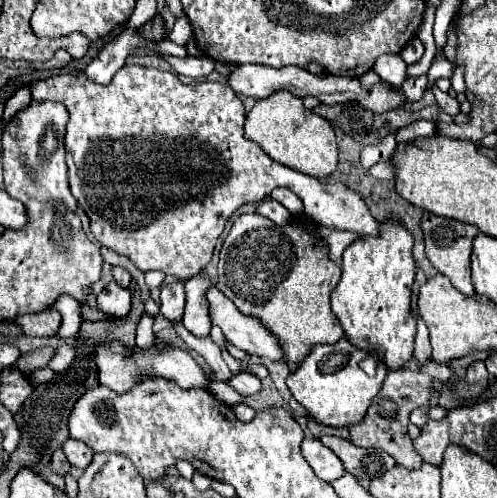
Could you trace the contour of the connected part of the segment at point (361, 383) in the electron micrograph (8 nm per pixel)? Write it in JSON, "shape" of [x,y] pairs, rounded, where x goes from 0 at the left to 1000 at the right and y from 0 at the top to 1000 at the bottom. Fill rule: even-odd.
{"shape":[[[688,677],[684,685],[676,685],[672,693],[636,693],[636,697],[628,697],[628,709],[600,733],[600,741],[579,757],[579,777],[584,777],[584,785],[588,785],[588,793],[592,793],[592,801],[596,805],[604,805],[616,821],[620,821],[620,829],[624,829],[624,837],[628,841],[636,841],[640,849],[648,849],[648,853],[668,853],[668,857],[700,857],[700,853],[708,853],[708,849],[724,849],[728,841],[732,841],[732,833],[736,833],[736,825],[740,825],[740,817],[744,817],[744,805],[757,797],[757,789],[769,781],[769,765],[773,765],[773,757],[781,753],[781,741],[773,741],[777,733],[765,725],[765,717],[757,713],[757,721],[761,721],[761,753],[753,757],[753,761],[744,761],[728,741],[724,741],[724,725],[736,717],[736,701],[724,701],[724,697],[716,697],[712,689],[704,689],[696,677]]]}

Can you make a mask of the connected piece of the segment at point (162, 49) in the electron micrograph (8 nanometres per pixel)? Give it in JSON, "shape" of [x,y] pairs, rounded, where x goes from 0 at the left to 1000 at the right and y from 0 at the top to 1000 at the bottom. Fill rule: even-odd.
{"shape":[[[330,78],[314,98],[318,98],[318,110],[354,110],[354,114],[362,114],[362,118],[374,118],[374,114],[378,114],[378,102],[374,102],[370,94],[350,90],[350,86],[342,86],[338,78]]]}

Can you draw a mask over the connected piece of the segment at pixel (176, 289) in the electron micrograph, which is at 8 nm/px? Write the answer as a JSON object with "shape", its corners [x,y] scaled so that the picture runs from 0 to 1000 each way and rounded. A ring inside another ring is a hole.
{"shape":[[[366,564],[330,572],[322,592],[322,629],[342,645],[362,645],[370,629],[370,600],[374,600],[374,588],[370,588]]]}

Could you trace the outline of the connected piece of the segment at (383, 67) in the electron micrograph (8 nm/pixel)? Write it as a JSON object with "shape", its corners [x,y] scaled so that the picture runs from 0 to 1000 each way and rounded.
{"shape":[[[781,106],[781,110],[769,110],[765,118],[757,118],[757,131],[753,131],[753,143],[773,159],[781,163],[785,171],[793,175],[805,175],[817,159],[817,127],[813,118],[801,110],[801,106]]]}

